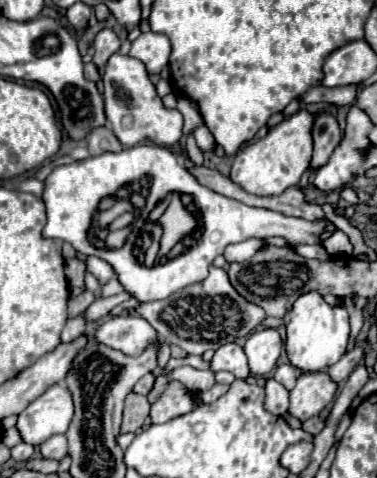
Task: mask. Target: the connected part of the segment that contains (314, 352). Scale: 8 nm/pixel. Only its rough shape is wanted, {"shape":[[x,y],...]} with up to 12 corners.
{"shape":[[320,292],[288,312],[286,354],[302,372],[336,364],[348,312]]}

